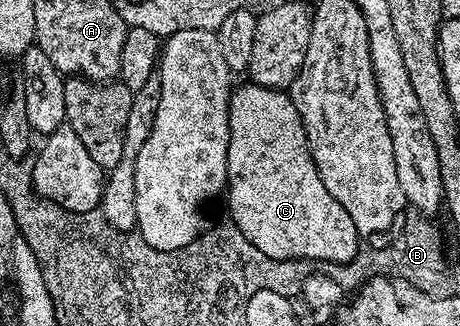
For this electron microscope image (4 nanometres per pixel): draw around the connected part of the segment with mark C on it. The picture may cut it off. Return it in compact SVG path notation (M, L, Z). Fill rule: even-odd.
M245 84L230 94L228 188L224 193L225 200L230 200L229 220L272 259L294 263L297 257L303 257L306 261L345 265L358 254L360 235L348 211L334 211L336 199L328 195L328 187L324 187L324 179L320 179L316 171L308 139L294 141L294 137L304 134L298 133L298 129L304 129L304 123L300 115L294 117L290 105L286 105L289 92ZM266 109L278 109L278 113L266 117ZM266 137L270 137L270 141L266 141Z

